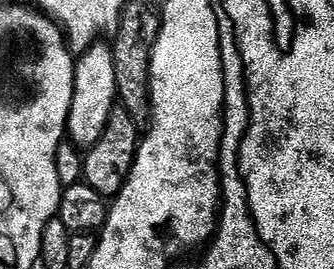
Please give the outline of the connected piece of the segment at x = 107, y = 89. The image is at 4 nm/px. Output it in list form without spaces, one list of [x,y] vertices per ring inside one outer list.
[[[96,43],[78,54],[75,62],[75,82],[73,83],[73,103],[69,107],[67,137],[70,144],[80,151],[92,149],[105,133],[105,123],[117,107],[117,67],[115,52],[110,44]]]

